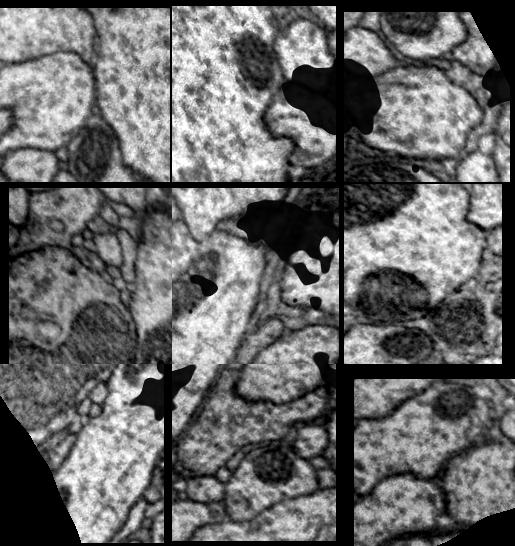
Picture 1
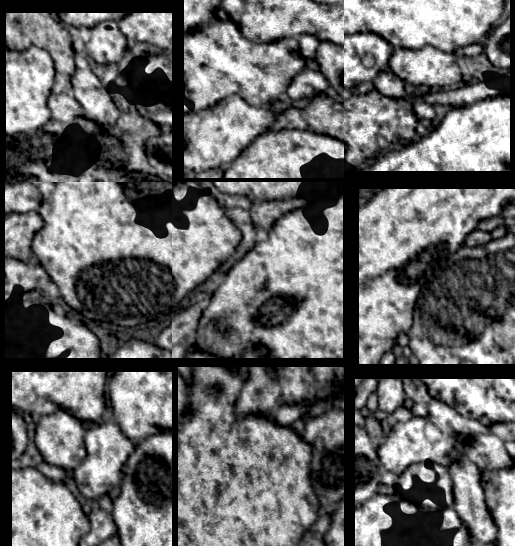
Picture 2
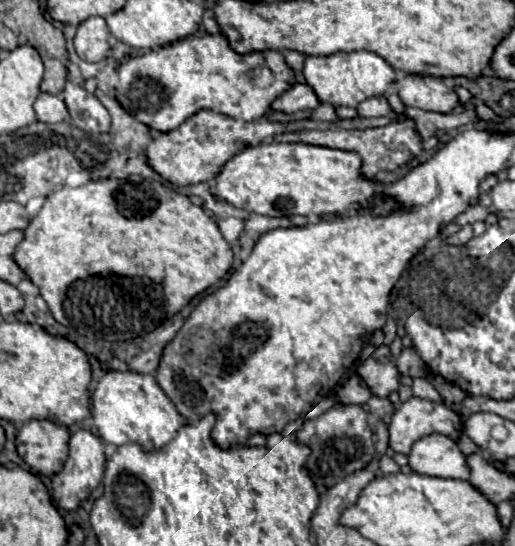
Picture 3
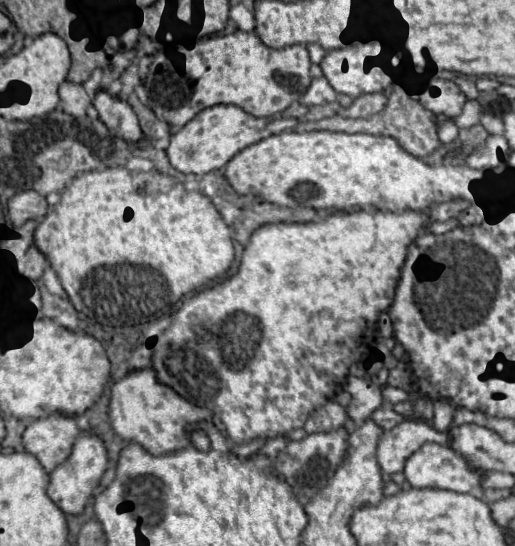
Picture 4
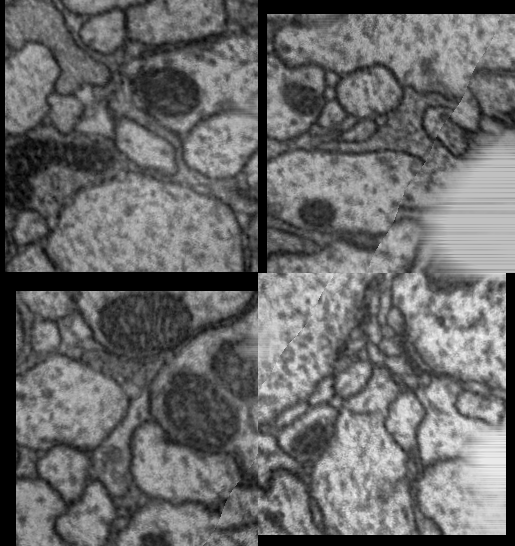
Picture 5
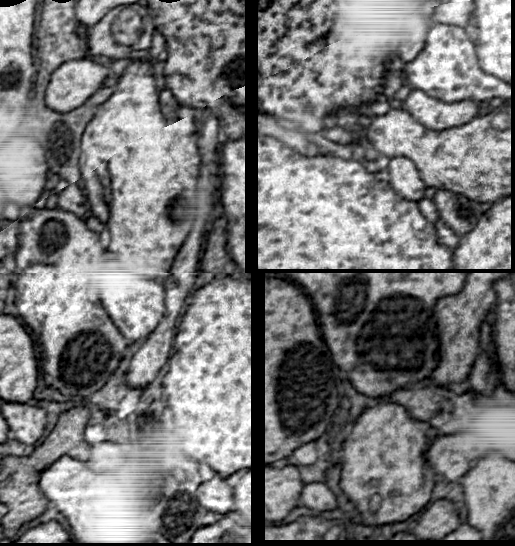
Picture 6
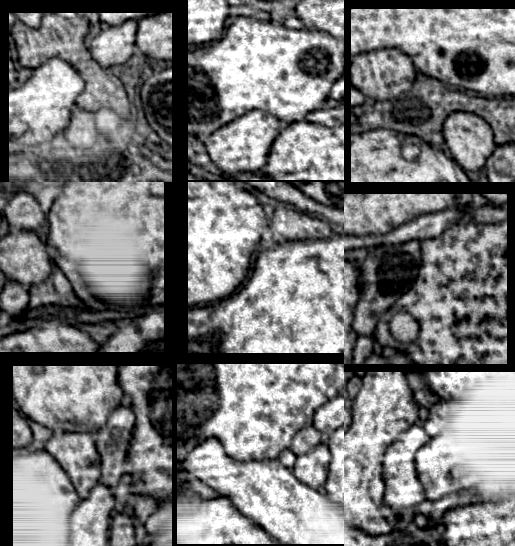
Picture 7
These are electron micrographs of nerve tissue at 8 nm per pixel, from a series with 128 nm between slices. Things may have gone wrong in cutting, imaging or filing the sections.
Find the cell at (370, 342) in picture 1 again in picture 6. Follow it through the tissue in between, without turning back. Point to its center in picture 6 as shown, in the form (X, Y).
(136, 304)

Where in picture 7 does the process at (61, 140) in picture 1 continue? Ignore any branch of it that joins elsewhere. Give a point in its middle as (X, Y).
(509, 539)

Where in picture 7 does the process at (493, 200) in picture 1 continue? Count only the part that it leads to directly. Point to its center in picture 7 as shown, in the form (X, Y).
(23, 257)

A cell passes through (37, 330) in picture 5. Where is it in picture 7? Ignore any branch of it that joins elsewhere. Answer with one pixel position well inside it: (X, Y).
(14, 300)

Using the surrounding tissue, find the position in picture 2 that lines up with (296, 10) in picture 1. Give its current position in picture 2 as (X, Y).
(92, 496)

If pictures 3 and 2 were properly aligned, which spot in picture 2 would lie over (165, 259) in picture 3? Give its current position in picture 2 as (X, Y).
(174, 242)

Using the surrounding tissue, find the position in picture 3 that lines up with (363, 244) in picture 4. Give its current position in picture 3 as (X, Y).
(352, 254)

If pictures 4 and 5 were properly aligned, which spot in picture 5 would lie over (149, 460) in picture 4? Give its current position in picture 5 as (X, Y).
(160, 505)

